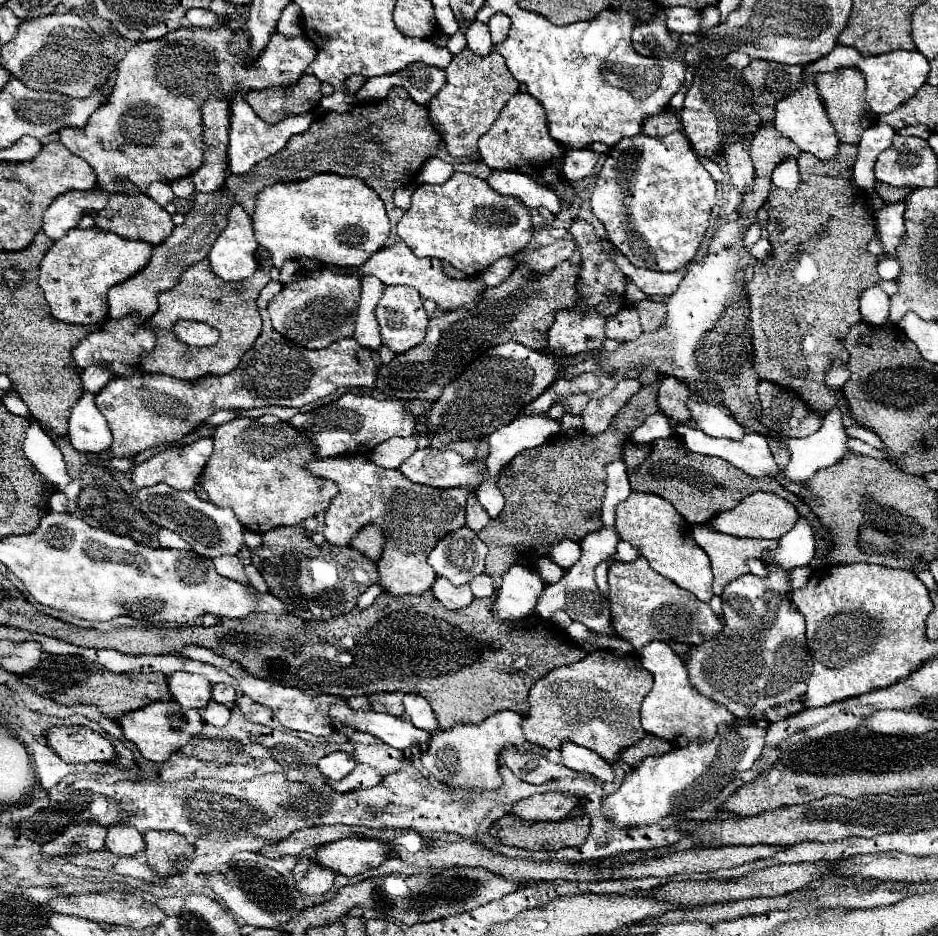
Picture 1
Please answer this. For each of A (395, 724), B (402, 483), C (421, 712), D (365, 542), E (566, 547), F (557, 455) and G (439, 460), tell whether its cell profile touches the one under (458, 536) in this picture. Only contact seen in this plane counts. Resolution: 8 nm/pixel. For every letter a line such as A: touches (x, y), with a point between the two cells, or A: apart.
A: apart
B: touches (434, 547)
C: apart
D: apart
E: apart
F: touches (487, 549)
G: apart

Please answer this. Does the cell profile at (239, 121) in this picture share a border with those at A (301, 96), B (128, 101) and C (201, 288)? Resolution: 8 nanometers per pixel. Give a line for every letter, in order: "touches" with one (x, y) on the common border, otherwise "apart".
A: touches (259, 116)
B: touches (236, 94)
C: apart

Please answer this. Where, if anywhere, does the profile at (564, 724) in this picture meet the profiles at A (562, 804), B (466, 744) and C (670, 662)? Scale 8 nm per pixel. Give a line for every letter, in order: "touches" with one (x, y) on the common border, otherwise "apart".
A: apart
B: touches (522, 728)
C: touches (648, 691)

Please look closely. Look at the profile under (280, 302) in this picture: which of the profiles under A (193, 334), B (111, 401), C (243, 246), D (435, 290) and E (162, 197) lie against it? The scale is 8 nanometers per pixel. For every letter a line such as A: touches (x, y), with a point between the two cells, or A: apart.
A: apart
B: touches (289, 338)
C: apart
D: touches (341, 273)
E: apart

